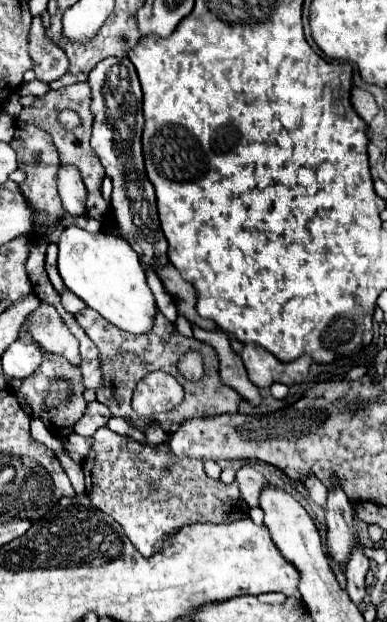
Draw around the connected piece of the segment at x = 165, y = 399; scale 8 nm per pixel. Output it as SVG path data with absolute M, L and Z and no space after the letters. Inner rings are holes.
M153 371L137 383L131 403L139 417L153 417L177 409L181 401L183 387L179 381L165 371Z

